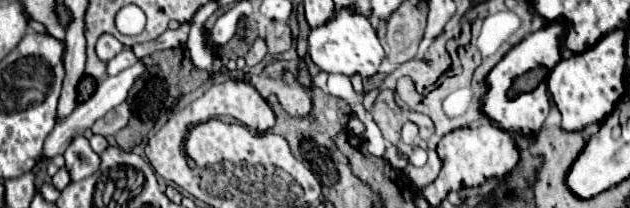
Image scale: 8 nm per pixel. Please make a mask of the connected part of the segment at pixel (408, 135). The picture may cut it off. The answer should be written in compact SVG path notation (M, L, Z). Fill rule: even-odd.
M405 122L403 124L403 134L401 134L401 140L405 142L405 144L413 144L415 142L415 138L417 138L417 134L419 134L419 128L417 128L417 124L413 124L413 122Z

